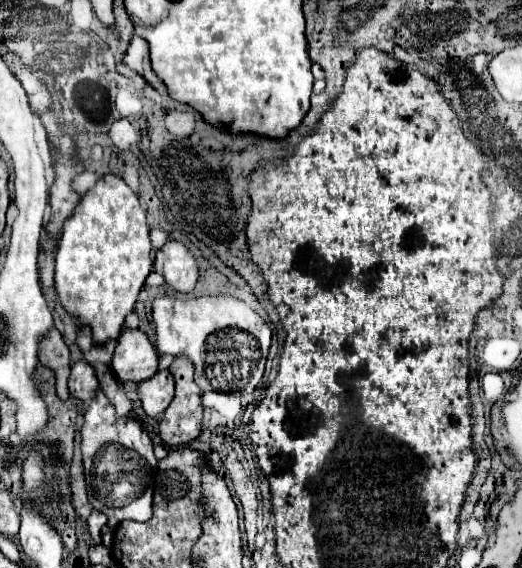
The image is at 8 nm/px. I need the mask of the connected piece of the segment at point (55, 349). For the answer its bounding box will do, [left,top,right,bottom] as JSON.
[40,327,70,401]

